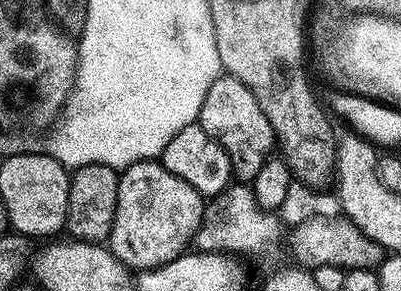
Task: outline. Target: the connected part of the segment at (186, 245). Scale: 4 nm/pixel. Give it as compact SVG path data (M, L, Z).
M158 161L135 163L123 168L119 176L118 205L114 213L112 235L107 241L112 255L121 259L125 267L141 273L153 267L164 266L185 254L193 246L200 223L204 220L205 196L182 181L182 177L174 177L174 173L167 171Z

